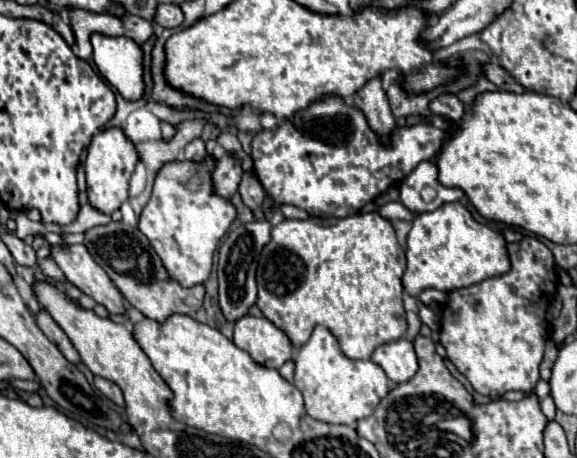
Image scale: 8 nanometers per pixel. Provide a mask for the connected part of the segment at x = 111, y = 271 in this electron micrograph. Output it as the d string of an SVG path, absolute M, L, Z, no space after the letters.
M123 221L109 223L103 227L93 227L85 233L83 243L87 245L95 261L107 271L107 275L123 293L123 297L135 309L139 309L147 319L163 323L169 315L181 313L181 315L193 317L201 309L203 299L205 299L205 287L195 285L195 287L185 289L175 279L171 279L159 255L155 253L153 245L137 227L129 227Z

